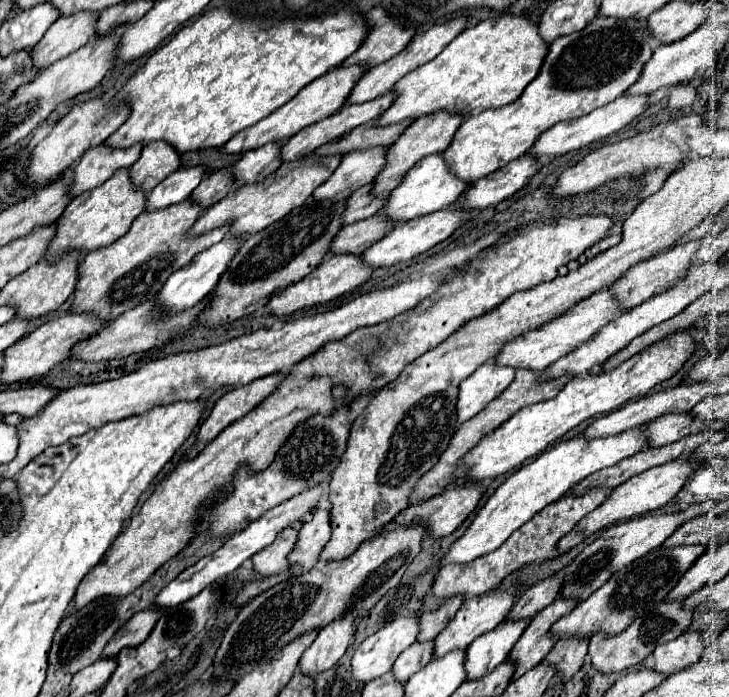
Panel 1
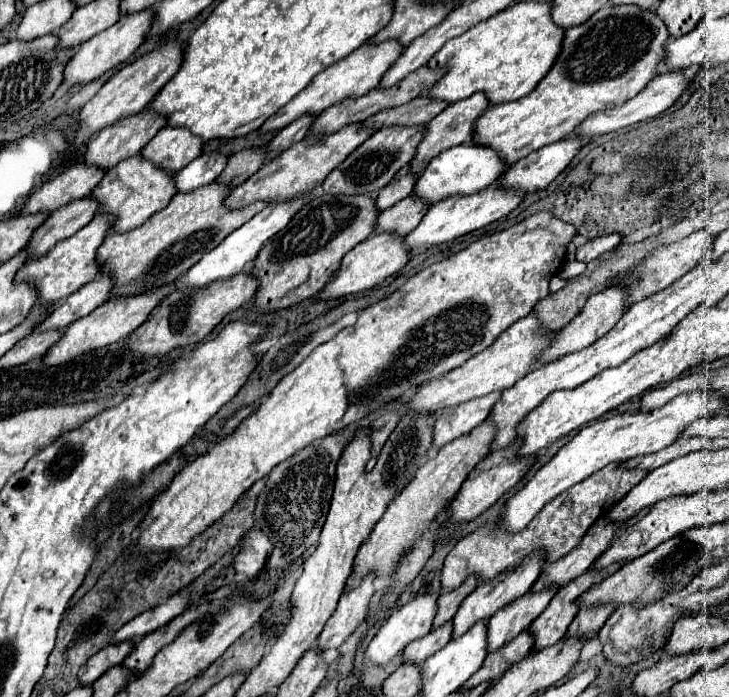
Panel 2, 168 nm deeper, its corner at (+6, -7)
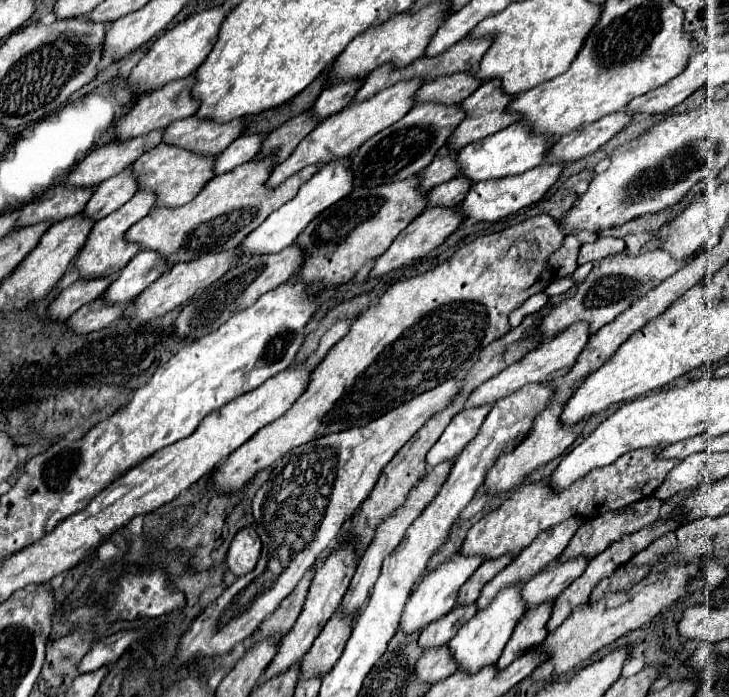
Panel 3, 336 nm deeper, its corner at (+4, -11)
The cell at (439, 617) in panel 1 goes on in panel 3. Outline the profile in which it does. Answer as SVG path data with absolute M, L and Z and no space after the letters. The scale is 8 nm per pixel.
M501 555L499 559L487 559L487 561L469 577L469 581L461 587L457 605L475 603L477 597L479 597L479 591L483 589L483 585L489 583L489 579L493 579L493 575L499 573L499 571L501 571L505 565L509 565L511 561L513 561L513 555Z

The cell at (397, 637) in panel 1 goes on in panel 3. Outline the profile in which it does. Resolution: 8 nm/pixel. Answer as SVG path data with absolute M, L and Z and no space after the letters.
M457 551L451 557L447 557L437 569L429 571L421 579L421 583L417 585L417 589L411 593L411 597L407 599L407 605L405 605L405 611L403 611L403 617L401 617L401 625L399 627L405 633L415 633L415 631L421 631L423 627L427 627L431 621L437 621L443 615L447 615L455 607L457 593L459 593L461 585L475 573L475 569L483 561L485 559L479 557L479 555L463 555L461 551Z

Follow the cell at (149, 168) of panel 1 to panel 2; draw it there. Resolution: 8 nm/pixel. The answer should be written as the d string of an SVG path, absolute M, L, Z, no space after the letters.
M163 127L141 151L141 155L155 163L155 167L177 173L187 163L201 155L203 141L185 127Z

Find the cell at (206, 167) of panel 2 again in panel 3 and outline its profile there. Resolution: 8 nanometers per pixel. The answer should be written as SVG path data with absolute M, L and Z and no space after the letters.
M253 133L253 135L241 135L237 141L233 141L219 157L217 157L217 163L215 163L215 171L217 175L221 173L227 173L247 161L251 161L259 149L261 149L261 143L263 143L265 135L263 133Z

